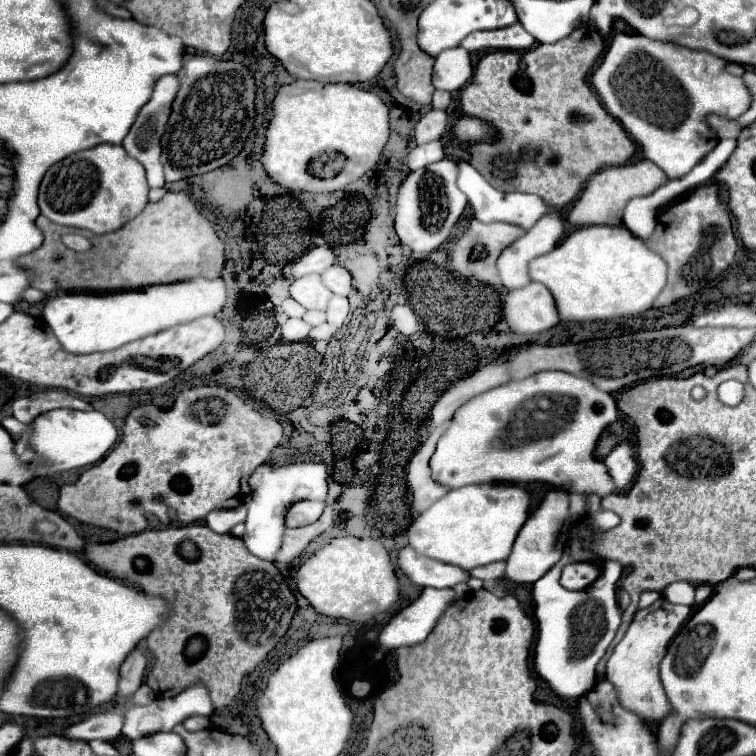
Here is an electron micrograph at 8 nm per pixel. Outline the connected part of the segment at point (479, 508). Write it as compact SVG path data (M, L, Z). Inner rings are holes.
M514 483L466 485L452 489L426 509L408 529L410 547L432 559L470 571L494 561L506 561L514 539L530 515L530 493Z

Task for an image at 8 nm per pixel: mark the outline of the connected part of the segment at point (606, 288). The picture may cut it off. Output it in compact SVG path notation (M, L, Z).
M592 225L576 229L552 253L536 257L528 267L528 271L532 281L548 285L550 293L556 299L556 307L562 321L600 321L600 319L630 317L648 311L666 285L668 265L658 253L648 249L646 243L640 237L632 235L624 225L618 227Z

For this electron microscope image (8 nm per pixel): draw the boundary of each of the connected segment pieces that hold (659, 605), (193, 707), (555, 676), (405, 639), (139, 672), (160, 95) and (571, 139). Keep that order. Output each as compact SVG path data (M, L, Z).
M660 597L650 607L636 611L624 639L614 647L606 663L606 679L616 685L614 689L618 693L620 705L646 723L660 723L674 711L660 681L660 661L666 655L670 639L689 618L690 612L688 605L674 605L664 597Z
M192 685L186 691L182 691L180 695L176 695L174 699L152 701L150 705L130 705L130 709L126 709L126 715L124 715L122 733L128 739L136 739L136 737L144 737L144 735L160 733L160 731L172 731L172 725L176 727L184 719L188 719L192 715L206 715L206 717L210 717L212 711L214 711L214 707L212 707L212 701L208 697L208 691L202 685Z
M572 539L562 559L532 585L534 617L538 623L534 669L550 685L550 689L564 699L576 699L592 691L592 687L596 685L596 663L604 657L622 623L622 609L616 601L616 583L622 575L622 565L618 561L606 561L604 577L588 589L568 591L558 583L564 565L588 559L592 559L594 563L600 561L600 557L584 545L586 543Z
M422 589L420 597L404 607L382 629L378 641L384 649L412 647L422 643L436 627L440 615L456 601L454 589Z
M134 649L128 655L128 661L120 667L120 693L136 693L136 689L142 685L146 669L146 657Z
M164 75L164 77L160 77L160 81L156 81L156 85L154 85L152 99L140 109L136 123L132 125L128 137L122 143L122 147L126 149L126 153L130 157L138 159L144 165L150 187L162 187L164 185L164 169L160 165L160 155L162 155L160 139L162 139L164 131L166 131L166 125L168 125L168 119L170 119L170 113L172 113L172 101L176 99L178 89L180 89L180 79L176 75Z
M588 29L582 39L578 39L576 31L574 31L568 39L560 39L560 41L550 43L550 45L536 45L534 49L524 51L524 53L518 53L518 51L492 51L492 53L486 53L480 59L480 63L476 65L476 73L474 73L472 81L462 89L462 95L460 95L460 103L462 103L464 115L478 117L478 119L490 123L490 127L496 131L496 139L492 143L476 143L476 145L472 145L472 149L470 149L470 153L472 153L470 163L474 165L474 169L480 171L500 191L532 193L532 195L542 197L542 201L546 205L550 203L552 207L560 207L562 209L562 207L566 207L570 201L574 201L580 195L580 191L582 191L584 183L588 181L588 177L594 175L598 169L608 167L608 165L622 165L622 163L626 163L636 153L636 143L628 137L628 133L622 129L622 125L602 107L598 95L594 93L594 89L588 83L588 75L590 75L592 67L598 63L602 53L604 53L604 39L602 39L602 35L596 29L592 29L592 31Z

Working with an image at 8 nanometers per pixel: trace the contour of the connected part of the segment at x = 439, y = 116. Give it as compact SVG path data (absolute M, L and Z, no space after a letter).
M430 109L428 113L424 113L422 119L416 123L418 145L440 139L446 129L446 121L448 121L448 115L444 109Z

